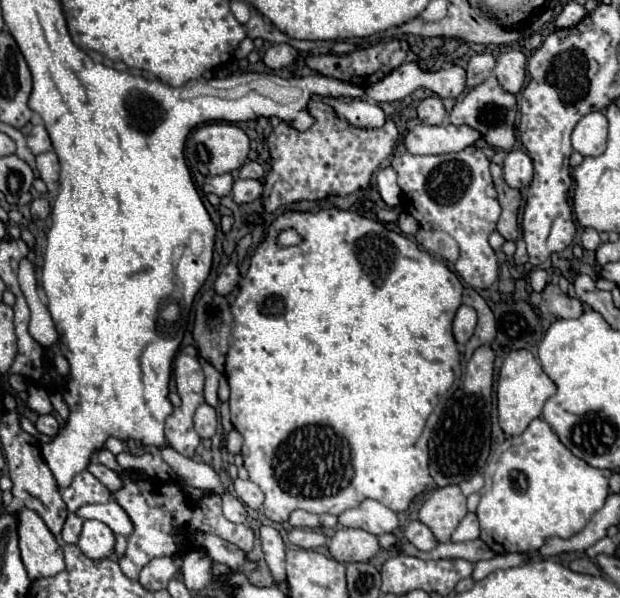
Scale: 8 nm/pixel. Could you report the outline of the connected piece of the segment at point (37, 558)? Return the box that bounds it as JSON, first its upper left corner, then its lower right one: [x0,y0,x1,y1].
[18,509,64,581]

